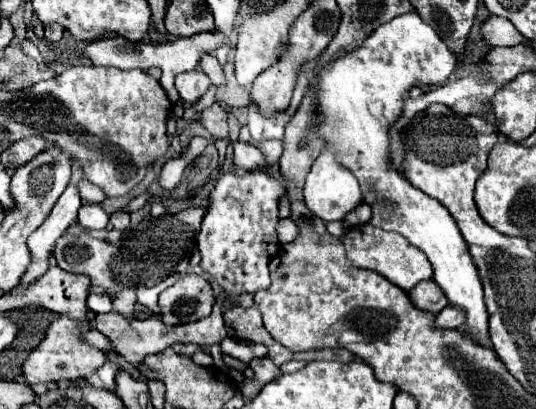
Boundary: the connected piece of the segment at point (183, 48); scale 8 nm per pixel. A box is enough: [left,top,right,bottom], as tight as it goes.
[84,31,224,103]

